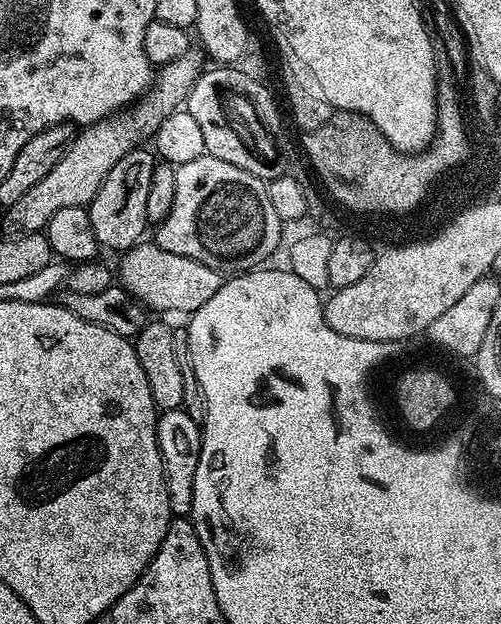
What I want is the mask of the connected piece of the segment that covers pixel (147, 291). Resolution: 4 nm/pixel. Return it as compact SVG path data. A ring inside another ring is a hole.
M143 240L137 246L121 255L122 267L116 270L120 284L136 301L142 303L147 311L171 310L174 314L189 316L195 310L208 304L212 296L221 288L224 278L221 273L188 256L164 252L153 240Z

